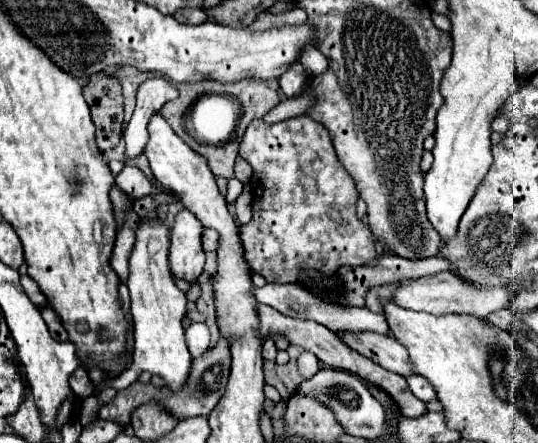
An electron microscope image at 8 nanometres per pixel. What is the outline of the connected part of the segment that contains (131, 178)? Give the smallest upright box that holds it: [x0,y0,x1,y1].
[116,165,162,199]

